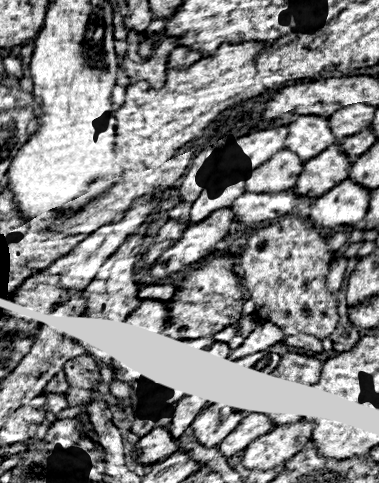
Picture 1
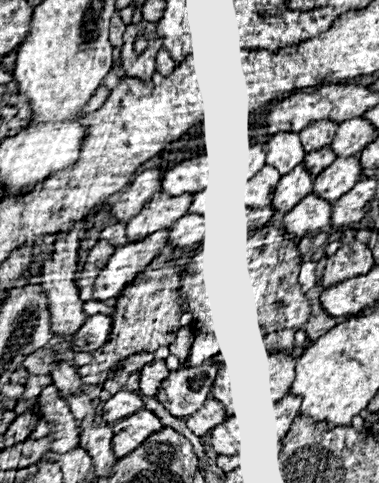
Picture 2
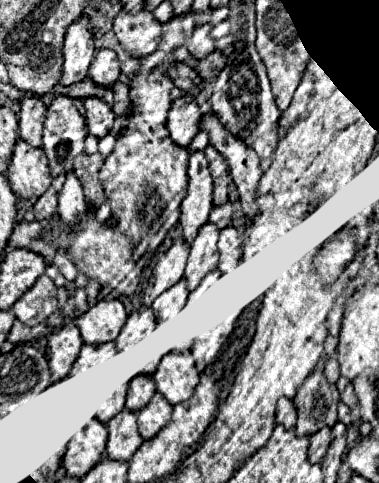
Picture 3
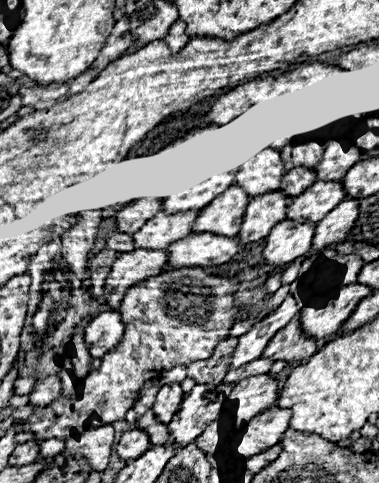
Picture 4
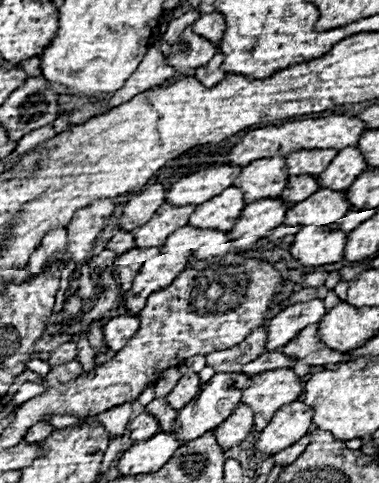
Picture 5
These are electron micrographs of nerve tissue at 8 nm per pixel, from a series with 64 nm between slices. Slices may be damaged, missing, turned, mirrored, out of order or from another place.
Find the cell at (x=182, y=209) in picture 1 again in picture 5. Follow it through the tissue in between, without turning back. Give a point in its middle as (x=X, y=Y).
(x=123, y=241)

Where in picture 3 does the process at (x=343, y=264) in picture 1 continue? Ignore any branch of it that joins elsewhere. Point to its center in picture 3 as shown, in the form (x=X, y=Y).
(x=63, y=264)

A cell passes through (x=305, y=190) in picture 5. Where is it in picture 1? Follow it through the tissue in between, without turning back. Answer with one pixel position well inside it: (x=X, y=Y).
(x=358, y=145)

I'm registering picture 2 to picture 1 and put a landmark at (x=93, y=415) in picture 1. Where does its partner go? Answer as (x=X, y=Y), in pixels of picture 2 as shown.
(x=62, y=390)

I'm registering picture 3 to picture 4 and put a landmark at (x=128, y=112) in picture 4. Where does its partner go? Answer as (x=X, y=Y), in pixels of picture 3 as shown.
(x=286, y=320)

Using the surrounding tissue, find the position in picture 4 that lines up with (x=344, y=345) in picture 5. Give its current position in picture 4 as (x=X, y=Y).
(x=315, y=336)

